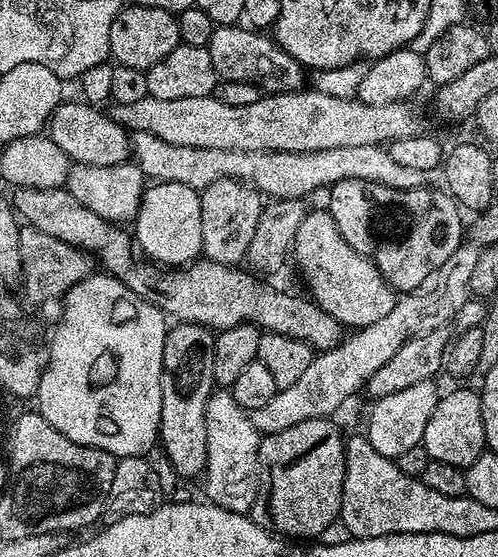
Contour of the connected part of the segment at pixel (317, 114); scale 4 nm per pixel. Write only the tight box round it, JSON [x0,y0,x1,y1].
[109,88,424,153]

